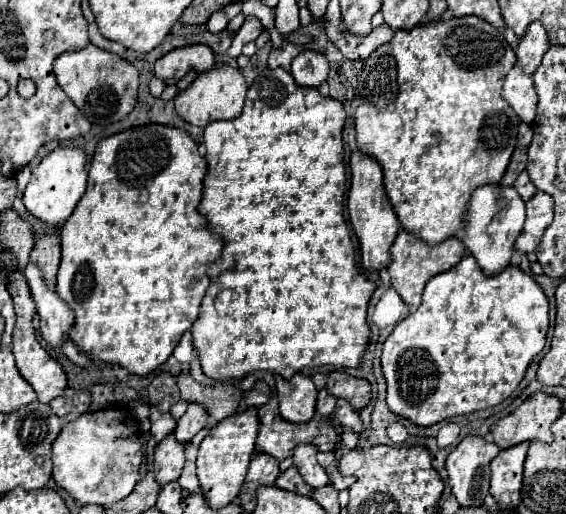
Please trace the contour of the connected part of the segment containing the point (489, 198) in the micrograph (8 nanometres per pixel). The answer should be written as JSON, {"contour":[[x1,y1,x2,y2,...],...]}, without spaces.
{"contour":[[501,184,479,186,471,194,469,204,465,206,463,220,465,220,465,230,461,238,469,254,477,260,485,276,497,276,511,264,513,244,525,220,525,202,521,200,521,196,517,196,515,188,501,188]]}

